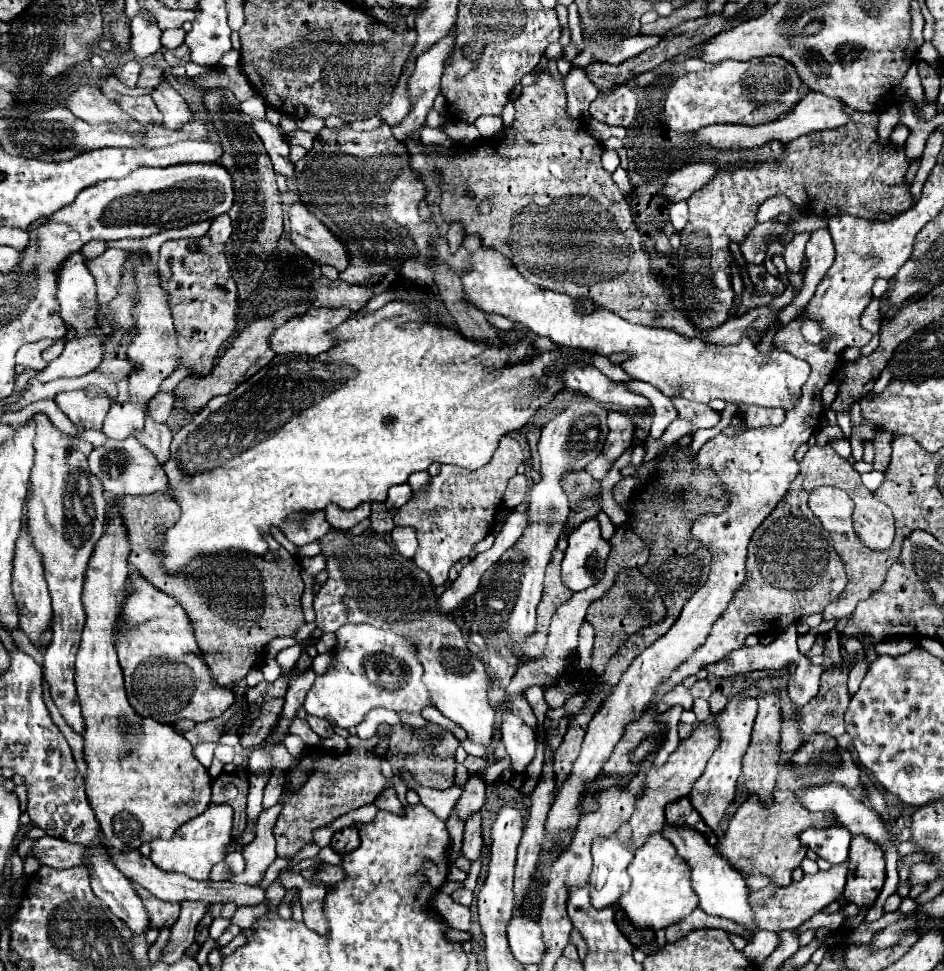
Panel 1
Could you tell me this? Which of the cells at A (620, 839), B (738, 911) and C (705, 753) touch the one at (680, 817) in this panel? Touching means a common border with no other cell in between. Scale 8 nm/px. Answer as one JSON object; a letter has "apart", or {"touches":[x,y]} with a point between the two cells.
{"A":"apart","B":{"touches":[692,829]},"C":{"touches":[668,804]}}

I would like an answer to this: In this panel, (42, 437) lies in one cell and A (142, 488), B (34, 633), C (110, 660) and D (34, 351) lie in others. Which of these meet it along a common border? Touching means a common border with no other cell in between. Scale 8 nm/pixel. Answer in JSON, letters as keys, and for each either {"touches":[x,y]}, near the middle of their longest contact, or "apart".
{"A":{"touches":[96,477]},"B":{"touches":[43,567]},"C":{"touches":[83,627]},"D":"apart"}

